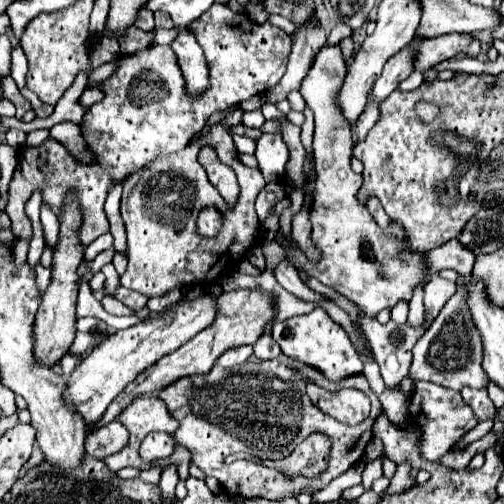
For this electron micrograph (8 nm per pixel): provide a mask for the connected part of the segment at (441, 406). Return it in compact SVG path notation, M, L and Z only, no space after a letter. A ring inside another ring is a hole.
M419 380L415 384L411 404L409 404L409 414L417 416L417 422L419 422L421 430L423 430L419 448L421 448L421 454L423 454L425 460L439 460L441 456L445 456L479 422L477 418L473 422L473 410L461 398L459 392L437 386L433 382L423 382L423 380Z

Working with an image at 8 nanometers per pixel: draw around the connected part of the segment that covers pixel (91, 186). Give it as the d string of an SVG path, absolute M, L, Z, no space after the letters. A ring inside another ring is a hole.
M215 2L207 14L199 16L199 20L188 28L205 52L209 68L207 92L195 96L187 90L175 52L171 52L169 46L151 46L137 54L121 56L117 72L101 84L105 98L87 110L85 124L81 126L89 150L97 156L93 166L79 164L67 148L53 138L37 148L21 148L19 164L9 184L7 204L7 216L17 238L31 238L31 220L25 214L25 204L33 190L41 188L45 202L53 212L59 212L65 192L75 188L79 190L83 204L79 236L85 246L91 244L101 234L109 232L103 204L113 182L123 182L131 172L137 172L147 162L155 160L161 150L179 152L199 130L203 130L213 112L225 110L227 106L239 104L255 94L263 94L283 78L291 52L291 38L271 22L257 24L249 20L247 14L233 12L227 4Z

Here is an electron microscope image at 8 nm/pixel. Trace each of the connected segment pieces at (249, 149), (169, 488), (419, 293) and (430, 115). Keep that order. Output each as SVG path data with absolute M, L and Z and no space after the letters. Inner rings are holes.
M233 134L233 140L235 140L235 146L237 146L239 152L243 152L243 154L255 152L255 140L251 140L247 136L235 136L235 134Z
M171 464L167 466L163 472L161 472L161 482L159 482L159 488L161 492L169 498L169 496L175 496L175 484L179 482L179 472L177 472L177 466Z
M417 286L415 288L415 294L409 302L409 316L407 316L407 322L413 324L413 326L419 326L423 322L423 314L425 314L425 308L423 308L423 288Z
M417 104L417 114L427 122L431 122L437 116L437 112L439 112L437 104Z

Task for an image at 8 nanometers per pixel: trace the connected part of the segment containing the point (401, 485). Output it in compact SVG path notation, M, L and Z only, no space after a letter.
M401 462L397 464L397 470L395 470L395 476L391 478L387 494L401 494L409 490L413 484L415 484L415 478L411 478L411 462Z

